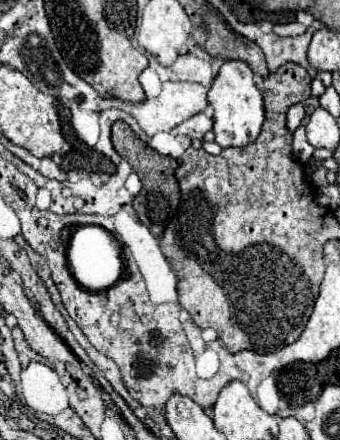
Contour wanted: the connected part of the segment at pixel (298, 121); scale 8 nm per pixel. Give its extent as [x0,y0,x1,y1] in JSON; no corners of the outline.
[286,103,306,133]

